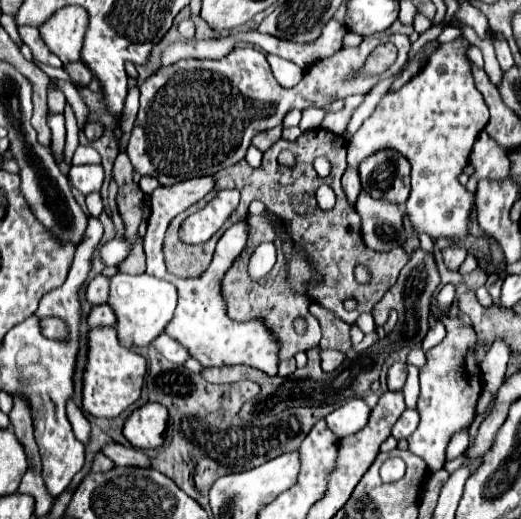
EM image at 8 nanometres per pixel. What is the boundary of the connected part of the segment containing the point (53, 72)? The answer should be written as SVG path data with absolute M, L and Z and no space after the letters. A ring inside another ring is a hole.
M34 60L35 65L37 65L43 72L47 73L47 75L50 78L58 78L63 79L69 82L72 82L72 79L69 77L69 75L63 70L62 67L60 68L54 68L49 65L39 63L39 61Z

